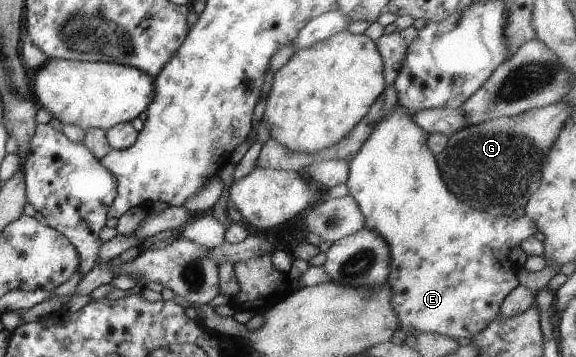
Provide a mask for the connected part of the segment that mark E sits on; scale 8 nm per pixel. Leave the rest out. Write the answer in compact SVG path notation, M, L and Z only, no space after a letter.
M395 104L384 115L381 116L373 126L368 138L361 144L360 150L348 161L348 178L345 185L348 194L357 202L358 208L364 217L364 227L376 231L389 246L390 270L386 281L390 285L390 306L398 317L399 327L403 331L409 331L411 335L421 332L435 332L455 339L471 339L478 331L481 331L491 320L495 319L500 303L505 296L518 284L515 272L518 266L507 258L511 247L521 245L524 239L533 236L536 232L535 222L523 214L518 218L511 218L506 215L493 217L485 212L474 210L470 205L457 199L444 184L437 167L436 156L426 146L428 133L418 128L413 123L410 109Z

